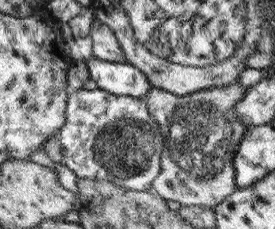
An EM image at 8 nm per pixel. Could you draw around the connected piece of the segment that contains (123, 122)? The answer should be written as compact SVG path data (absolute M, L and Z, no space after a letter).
M76 90L67 97L66 122L58 130L56 138L60 145L60 164L70 169L76 178L108 180L122 188L146 190L152 180L160 173L160 152L162 152L162 133L159 126L147 113L144 99L130 96L117 96L104 90Z

